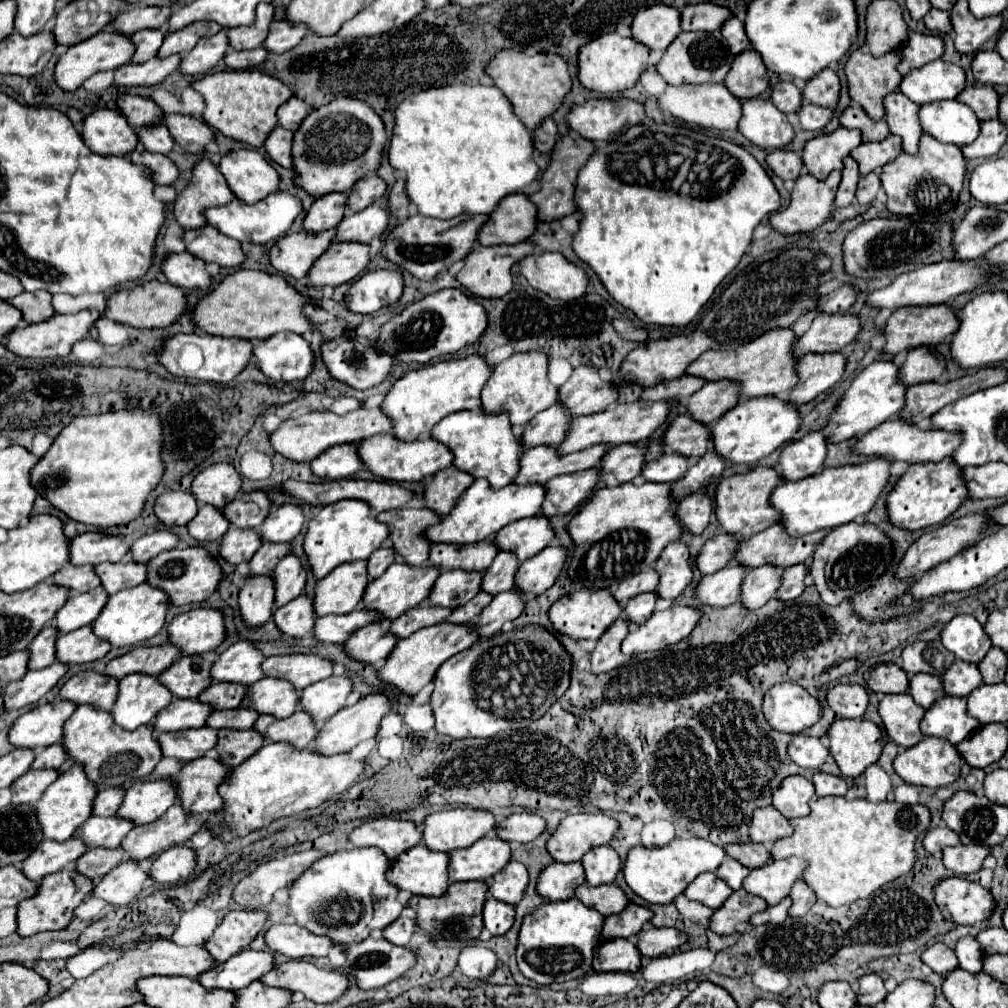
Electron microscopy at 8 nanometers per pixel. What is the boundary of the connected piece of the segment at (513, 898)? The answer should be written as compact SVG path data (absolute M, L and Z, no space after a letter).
M511 860L501 872L497 872L489 880L489 894L495 900L503 900L507 904L517 904L527 888L529 874L521 862Z

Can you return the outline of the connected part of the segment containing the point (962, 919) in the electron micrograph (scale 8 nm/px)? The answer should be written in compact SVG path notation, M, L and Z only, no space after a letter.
M959 876L937 880L933 898L945 920L963 926L979 924L993 912L993 898L989 896L989 890Z

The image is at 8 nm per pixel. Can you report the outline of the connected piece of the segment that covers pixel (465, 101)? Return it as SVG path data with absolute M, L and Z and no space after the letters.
M453 84L427 88L407 96L393 116L395 126L387 158L395 170L405 172L405 192L423 216L447 220L463 212L489 214L503 196L517 192L537 178L539 168L533 162L531 136L513 114L509 100L495 86Z

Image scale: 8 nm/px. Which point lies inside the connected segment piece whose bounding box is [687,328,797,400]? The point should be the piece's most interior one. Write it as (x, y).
(767, 366)

